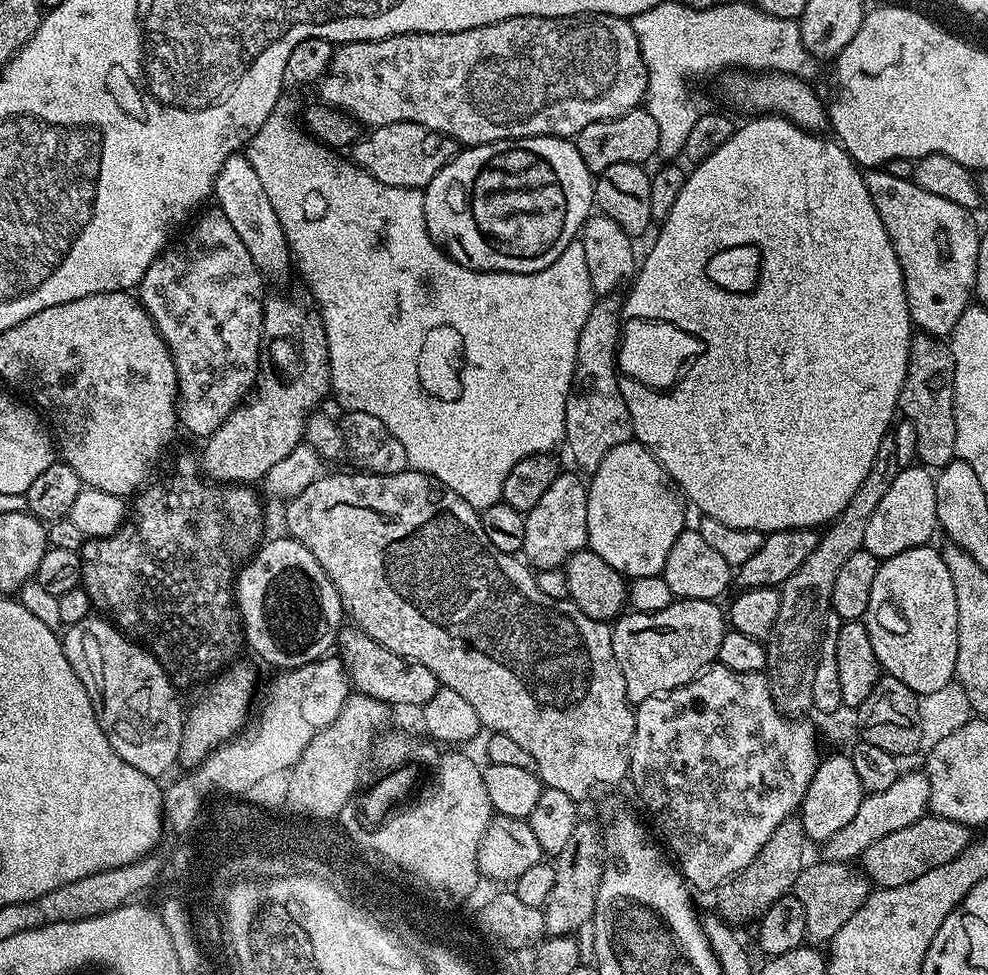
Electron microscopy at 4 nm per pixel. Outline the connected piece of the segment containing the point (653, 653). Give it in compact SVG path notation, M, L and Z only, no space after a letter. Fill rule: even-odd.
M676 598L670 606L666 606L666 610L629 611L611 625L614 658L618 658L622 678L626 678L626 694L633 706L641 704L646 698L660 696L663 692L690 683L716 660L718 646L722 646L722 638L726 631L726 612L723 607L720 609L720 606L715 600Z

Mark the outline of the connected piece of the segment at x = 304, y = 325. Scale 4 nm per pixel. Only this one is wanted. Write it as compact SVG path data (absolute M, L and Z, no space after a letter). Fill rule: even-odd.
M269 295L264 301L264 317L262 318L262 334L260 335L260 370L254 391L245 399L243 404L235 408L233 412L222 422L222 426L218 426L218 430L214 430L212 435L203 441L204 444L204 460L202 456L202 471L205 476L213 481L221 484L247 484L263 481L264 475L275 466L286 454L290 454L296 446L305 439L305 424L313 413L321 406L320 399L330 392L332 383L332 375L328 369L328 335L324 329L324 322L320 319L319 311L307 308L300 300L291 300L288 296L272 296Z

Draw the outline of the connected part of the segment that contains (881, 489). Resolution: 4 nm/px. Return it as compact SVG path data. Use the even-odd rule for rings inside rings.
M891 434L886 435L878 446L870 474L866 474L854 498L846 502L846 510L842 510L842 514L823 529L818 546L814 546L814 554L810 554L810 558L806 558L806 562L802 562L802 566L798 566L798 570L794 570L794 574L790 574L790 578L786 578L786 582L779 587L778 618L774 618L774 630L770 630L766 641L766 675L778 710L789 717L799 717L812 708L814 670L818 667L822 650L822 634L830 626L828 616L832 612L834 578L838 578L838 570L842 570L846 558L863 549L866 522L870 522L870 514L878 510L878 502L882 502L886 490L890 490L900 469L894 438Z

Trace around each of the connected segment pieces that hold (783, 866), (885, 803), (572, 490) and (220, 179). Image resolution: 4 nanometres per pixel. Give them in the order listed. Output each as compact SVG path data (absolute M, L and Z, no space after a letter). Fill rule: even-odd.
M793 814L785 818L782 826L778 826L774 834L770 834L766 846L758 850L754 862L750 862L750 866L743 868L737 876L720 885L715 893L715 911L732 926L741 926L746 920L759 921L760 915L770 910L770 906L774 906L778 898L789 895L795 889L798 874L806 863L804 844L808 843L809 838L799 815Z
M905 771L894 782L894 786L886 786L881 792L869 792L864 797L862 806L858 806L858 814L838 834L823 841L822 852L825 860L855 861L863 857L865 850L878 842L878 838L886 838L886 834L894 834L894 830L902 830L902 826L910 826L921 820L929 811L930 782L923 771ZM856 856L856 857L855 857Z
M561 471L547 487L546 494L538 499L538 504L524 517L526 542L522 556L533 569L561 567L575 552L581 552L583 548L588 547L586 530L588 490L585 481L583 479L580 481L581 477L575 471L572 472Z
M234 154L222 162L222 170L218 170L216 181L212 187L212 196L217 200L218 210L226 214L230 226L238 238L242 238L250 258L254 258L254 266L258 266L265 277L271 278L284 272L290 264L288 239L278 222L278 214L274 214L274 206L270 206L270 198L266 198L266 190L262 190L262 182L250 166L247 155Z

